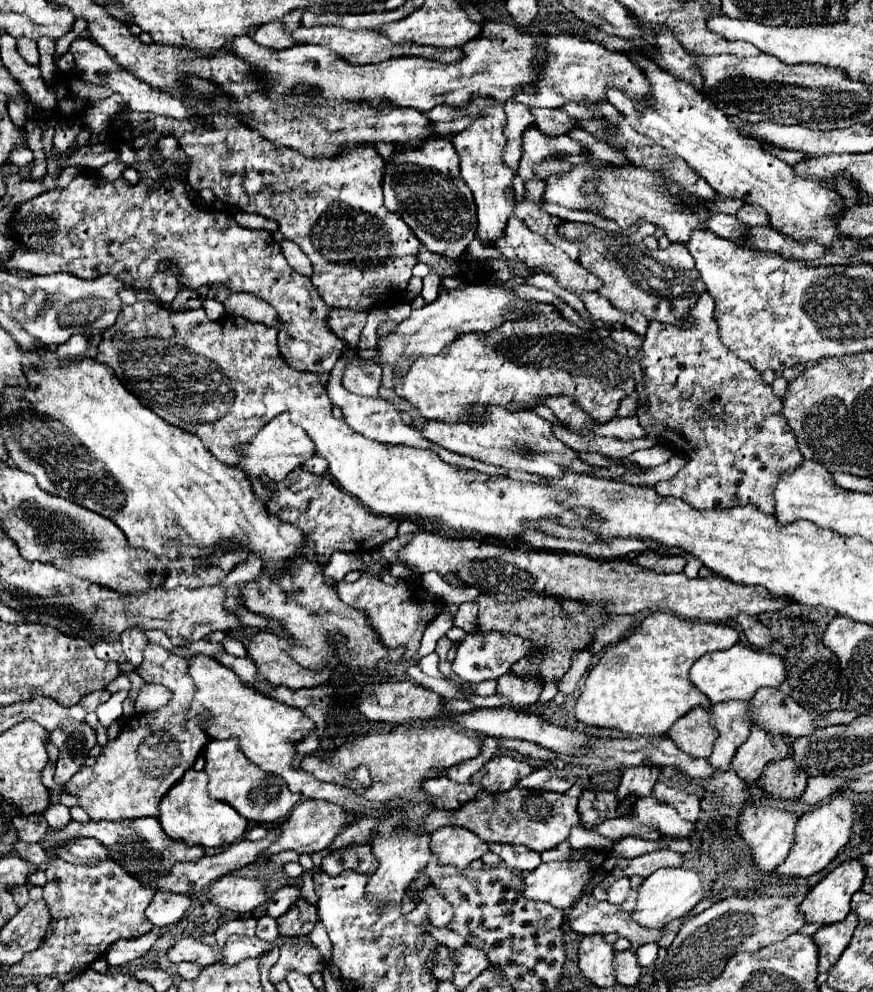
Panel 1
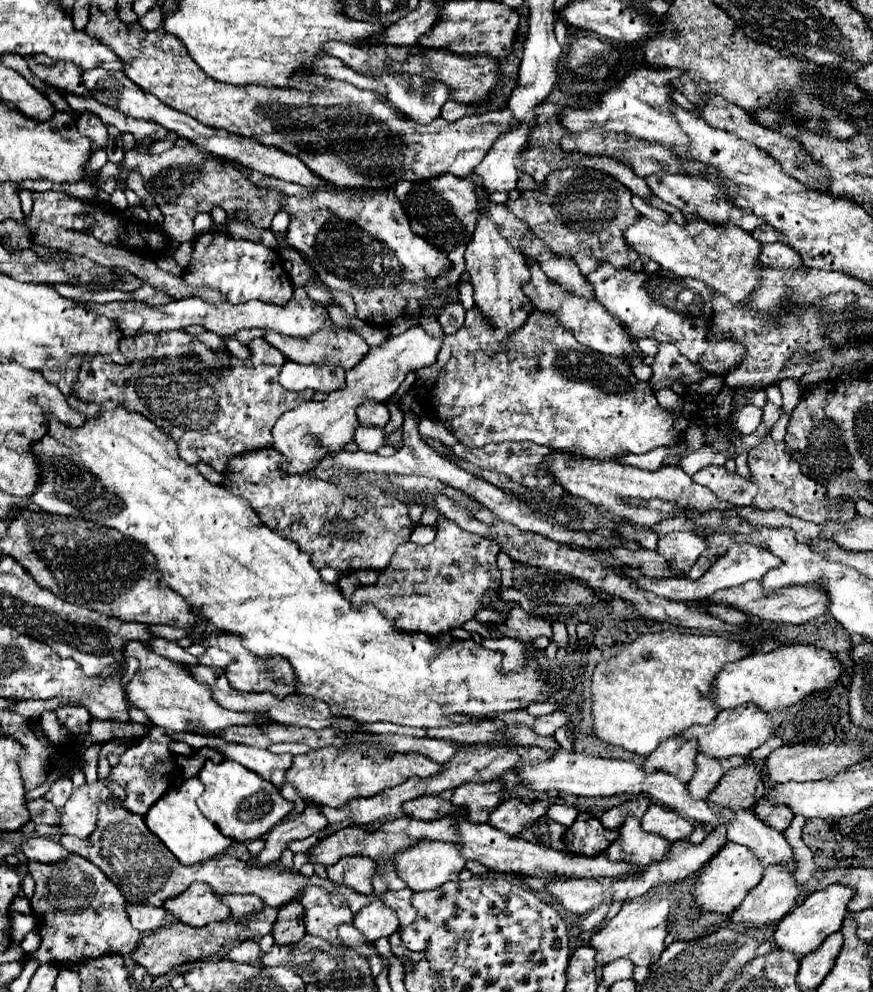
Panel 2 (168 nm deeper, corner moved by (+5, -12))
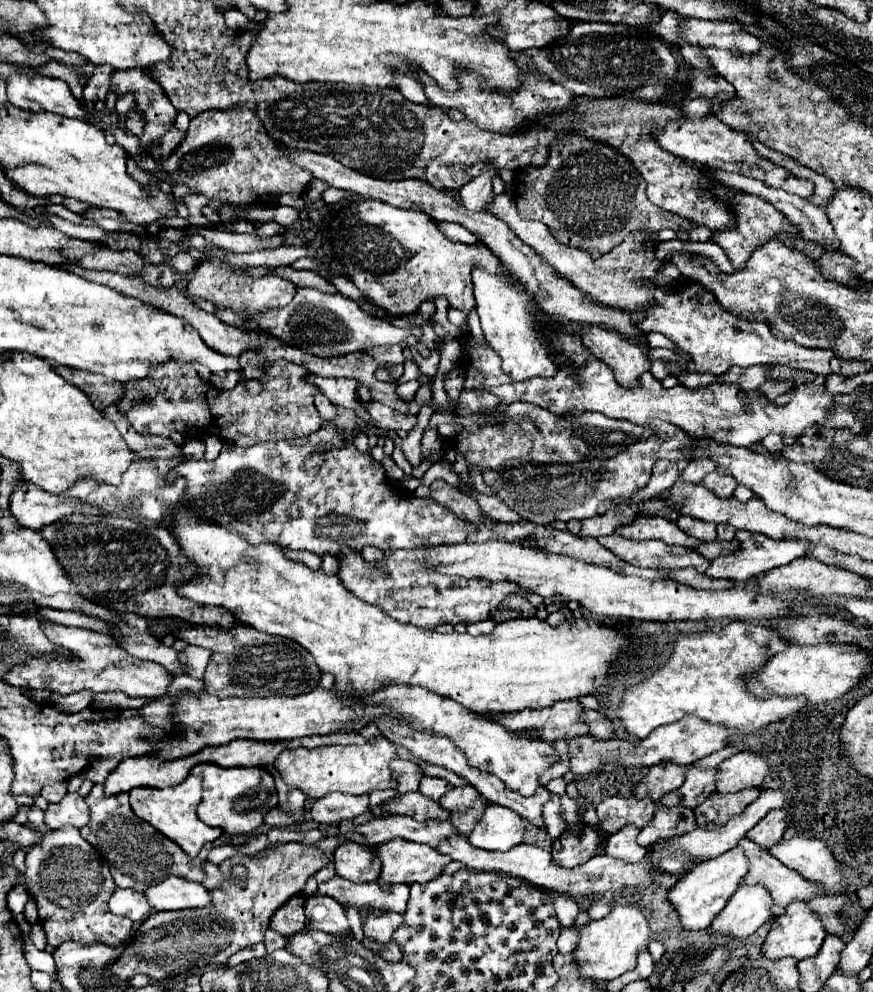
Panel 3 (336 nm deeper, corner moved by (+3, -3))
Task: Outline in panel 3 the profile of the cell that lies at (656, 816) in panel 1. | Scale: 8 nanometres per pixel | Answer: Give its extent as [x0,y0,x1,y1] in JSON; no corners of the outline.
[606,826,648,862]

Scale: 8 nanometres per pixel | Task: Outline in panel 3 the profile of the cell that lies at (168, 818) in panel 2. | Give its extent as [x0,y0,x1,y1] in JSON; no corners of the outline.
[130,776,222,856]

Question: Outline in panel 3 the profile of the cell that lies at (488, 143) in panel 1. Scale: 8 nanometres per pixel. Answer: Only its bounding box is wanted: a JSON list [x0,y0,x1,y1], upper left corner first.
[474,268,556,380]

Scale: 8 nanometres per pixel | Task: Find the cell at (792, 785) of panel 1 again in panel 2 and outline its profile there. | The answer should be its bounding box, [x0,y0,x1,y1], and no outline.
[752,795,794,831]

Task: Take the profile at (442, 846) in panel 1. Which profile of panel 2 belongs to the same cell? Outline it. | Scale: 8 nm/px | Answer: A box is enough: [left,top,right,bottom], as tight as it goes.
[396,841,466,891]

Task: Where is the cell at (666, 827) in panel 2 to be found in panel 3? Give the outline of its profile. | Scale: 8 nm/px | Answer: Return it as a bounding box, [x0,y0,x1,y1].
[638,806,696,850]

